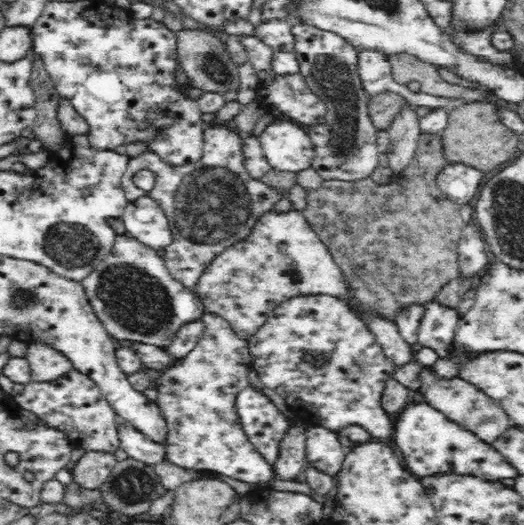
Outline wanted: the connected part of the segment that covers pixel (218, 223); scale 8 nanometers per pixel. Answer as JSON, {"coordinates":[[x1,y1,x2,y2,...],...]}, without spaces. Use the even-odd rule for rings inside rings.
{"coordinates":[[227,123,207,125,203,138,203,155,198,163,175,167,164,161,160,154,150,151,131,158,122,180,129,202,148,194,166,210,175,238,161,253,174,280,190,289,194,289,204,269,222,251,252,233,253,225,264,212,278,201,288,199,288,191,269,186,248,173,244,165,243,140,238,130],[142,169,155,175,152,191,142,191,132,179]]}

